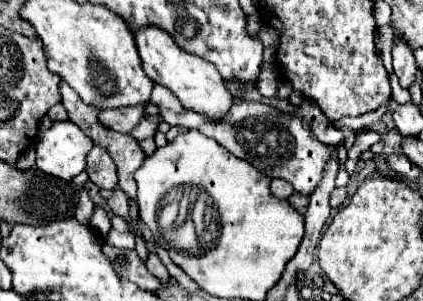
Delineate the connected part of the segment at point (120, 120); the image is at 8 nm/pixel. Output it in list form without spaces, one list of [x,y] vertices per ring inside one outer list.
[[[146,104],[128,106],[128,108],[110,108],[100,112],[100,122],[116,132],[132,132],[136,124],[146,116]]]

